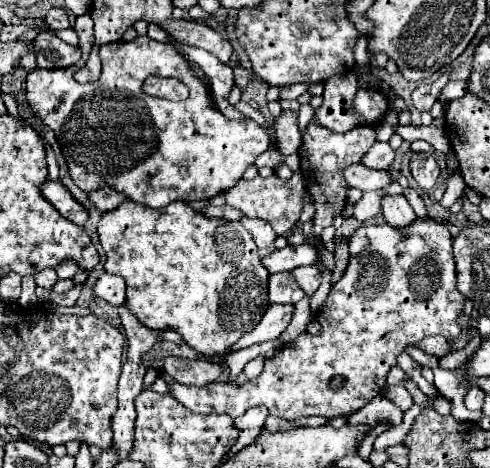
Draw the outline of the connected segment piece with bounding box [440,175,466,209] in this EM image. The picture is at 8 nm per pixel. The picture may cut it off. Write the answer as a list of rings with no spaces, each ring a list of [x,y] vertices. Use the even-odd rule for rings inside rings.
[[[454,175],[454,177],[448,181],[448,189],[446,189],[444,197],[440,199],[442,207],[446,207],[446,209],[448,209],[448,207],[458,199],[458,197],[462,197],[464,189],[466,189],[466,183],[464,183],[462,175]]]

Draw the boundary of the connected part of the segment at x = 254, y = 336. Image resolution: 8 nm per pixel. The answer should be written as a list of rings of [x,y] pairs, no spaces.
[[[270,305],[266,309],[262,321],[256,325],[256,329],[246,333],[244,337],[240,337],[230,349],[238,351],[238,349],[244,349],[250,345],[258,345],[264,341],[278,339],[292,319],[292,309],[294,309],[292,305]]]

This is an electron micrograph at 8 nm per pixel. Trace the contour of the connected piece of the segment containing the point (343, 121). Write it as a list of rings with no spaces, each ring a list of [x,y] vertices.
[[[354,71],[324,81],[324,95],[322,95],[324,105],[314,113],[320,125],[336,133],[346,133],[358,127],[360,115],[352,109],[356,91],[358,91],[358,75]]]

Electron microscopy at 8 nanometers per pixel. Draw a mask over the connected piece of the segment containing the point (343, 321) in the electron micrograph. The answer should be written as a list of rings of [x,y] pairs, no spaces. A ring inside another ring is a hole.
[[[416,219],[412,229],[392,229],[390,225],[368,225],[360,227],[350,237],[350,263],[344,277],[332,285],[330,295],[316,315],[322,325],[322,335],[300,335],[298,339],[286,343],[272,359],[266,359],[260,377],[246,381],[238,387],[230,383],[212,383],[206,387],[188,387],[172,381],[162,373],[162,377],[172,385],[172,395],[194,413],[226,413],[230,417],[242,415],[252,405],[266,405],[272,415],[280,415],[288,421],[308,415],[324,415],[328,419],[348,415],[364,407],[372,397],[376,397],[386,387],[386,375],[392,365],[396,365],[396,355],[406,347],[414,345],[426,335],[442,335],[452,339],[460,333],[456,313],[462,311],[462,293],[456,289],[454,257],[452,257],[452,235],[450,231],[428,219]],[[334,375],[344,377],[344,387],[332,391],[328,381]]]

